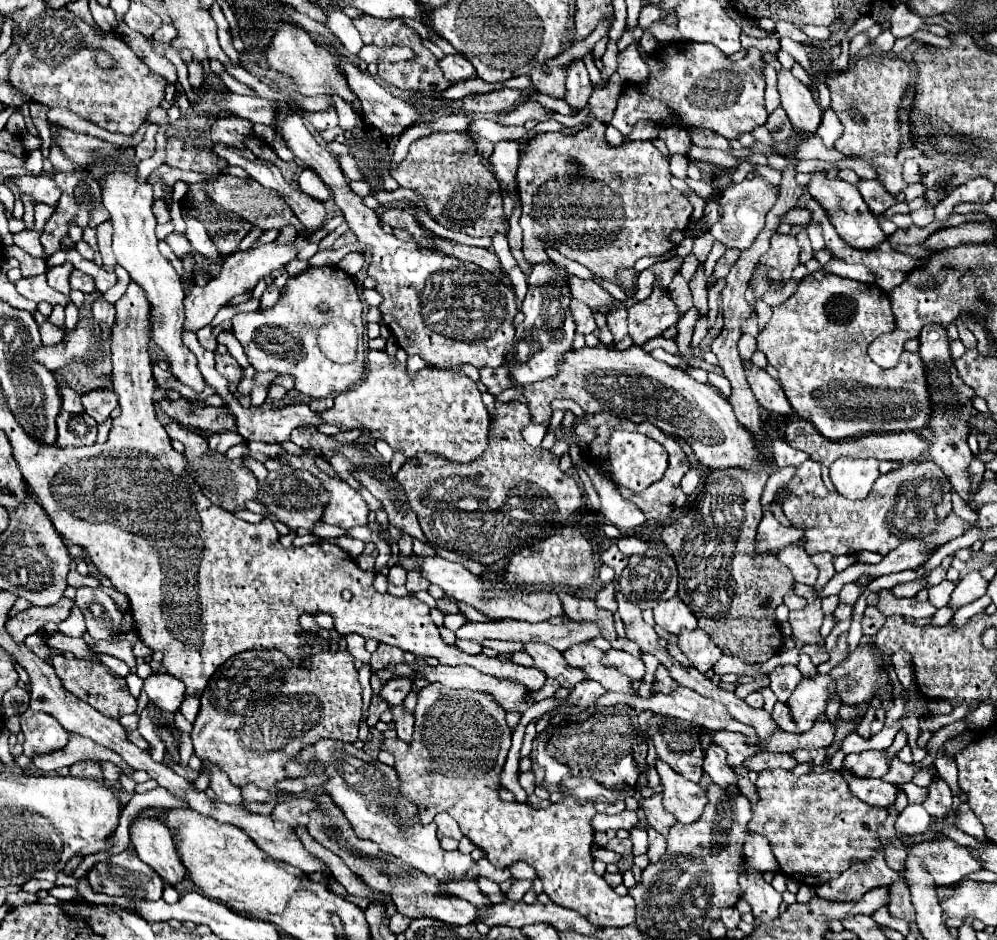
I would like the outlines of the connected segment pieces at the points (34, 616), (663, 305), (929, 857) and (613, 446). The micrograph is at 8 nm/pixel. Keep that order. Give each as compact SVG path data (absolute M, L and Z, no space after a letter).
M63 597L53 607L29 607L27 611L15 615L11 619L11 623L7 623L9 635L13 637L15 643L21 643L27 635L35 633L37 629L41 629L41 627L45 627L49 623L57 625L59 621L67 619L67 615L69 615L69 611L71 611L73 605L75 605L73 601L69 601L69 599Z
M657 275L653 293L645 301L637 301L629 307L629 335L635 345L643 345L647 339L661 335L667 327L677 325L679 319L677 307L673 307L669 291L661 285L661 277Z
M951 839L945 841L925 841L925 843L917 843L911 847L911 853L917 855L923 861L923 867L933 875L937 885L951 885L957 883L961 877L967 877L975 871L981 869L981 861L973 855L975 849L973 847L961 847L957 843L953 843Z
M613 431L607 445L609 445L607 459L605 461L591 459L593 467L603 479L613 481L619 487L627 487L633 493L645 491L651 483L661 479L667 469L667 451L657 441L649 439L647 435L629 433L629 431Z

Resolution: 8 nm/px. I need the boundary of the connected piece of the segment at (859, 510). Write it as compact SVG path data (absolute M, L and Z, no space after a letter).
M807 459L803 465L797 467L797 473L789 481L789 499L783 503L785 517L803 529L803 547L809 555L827 551L831 555L857 555L861 551L873 551L879 555L887 555L893 551L901 541L913 539L913 537L925 537L933 533L941 521L951 513L951 485L945 481L945 473L933 463L899 463L889 473L881 475L875 481L875 487L865 499L851 501L839 495L837 491L829 491L821 477L821 465L813 459Z

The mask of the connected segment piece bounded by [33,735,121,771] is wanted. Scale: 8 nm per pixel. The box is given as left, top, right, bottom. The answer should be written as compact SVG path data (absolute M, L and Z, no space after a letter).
M73 735L61 751L37 755L37 757L33 757L33 763L41 771L55 771L59 767L71 767L73 763L85 761L85 759L117 763L117 759L121 759L121 757L115 751L109 751L101 745L95 745L91 739L85 739L81 735Z

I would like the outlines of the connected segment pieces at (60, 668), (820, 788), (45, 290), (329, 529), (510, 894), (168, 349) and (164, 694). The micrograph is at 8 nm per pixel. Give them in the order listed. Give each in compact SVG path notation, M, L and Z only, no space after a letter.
M61 653L51 657L51 665L55 669L55 673L59 675L59 679L63 681L63 687L73 693L75 697L79 697L81 701L89 703L91 707L95 707L99 713L117 719L123 713L133 713L137 709L137 699L131 697L131 693L125 689L125 679L107 671L107 667L103 665L95 665L91 661L83 661L83 659L75 659L75 657L65 657Z
M773 769L773 771L761 771L759 779L755 783L757 787L757 803L751 803L753 819L749 823L749 831L763 835L769 839L773 855L777 857L779 869L809 887L823 885L835 877L839 877L847 867L851 859L871 859L875 853L883 853L885 845L879 839L879 827L887 819L887 811L881 807L869 807L869 803L863 803L859 797L855 797L847 783L843 781L839 771L829 773L805 773L797 777L793 771Z
M35 275L35 277L21 277L19 281L15 281L15 287L19 291L19 295L35 301L35 303L41 303L41 301L47 301L51 305L57 305L61 303L63 307L67 305L67 299L63 293L51 289L47 285L47 279L45 275Z
M318 521L311 532L321 539L329 539L343 536L347 530Z
M517 881L509 891L507 891L507 899L511 901L521 901L523 895L531 889L531 881Z
M129 163L129 167L117 167L117 171L105 171L105 175L99 179L101 195L103 195L103 207L111 215L113 223L113 253L117 257L117 263L123 265L131 279L139 283L147 299L151 303L153 311L153 335L151 339L165 351L173 375L193 387L195 391L203 391L205 381L203 375L197 369L195 355L183 345L181 341L181 327L183 327L183 283L179 283L179 275L173 269L173 265L159 253L157 249L157 237L155 237L155 215L151 213L153 207L153 187L147 181L137 181L137 167L135 163Z
M157 673L143 681L143 691L147 693L151 703L155 703L157 707L161 707L165 711L175 713L183 701L185 685L173 675Z

